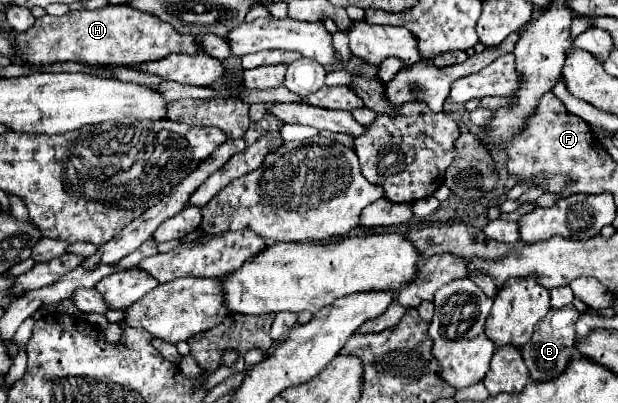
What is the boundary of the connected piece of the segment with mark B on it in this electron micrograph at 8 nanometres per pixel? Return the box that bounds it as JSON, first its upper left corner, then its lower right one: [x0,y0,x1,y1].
[521,306,579,382]

